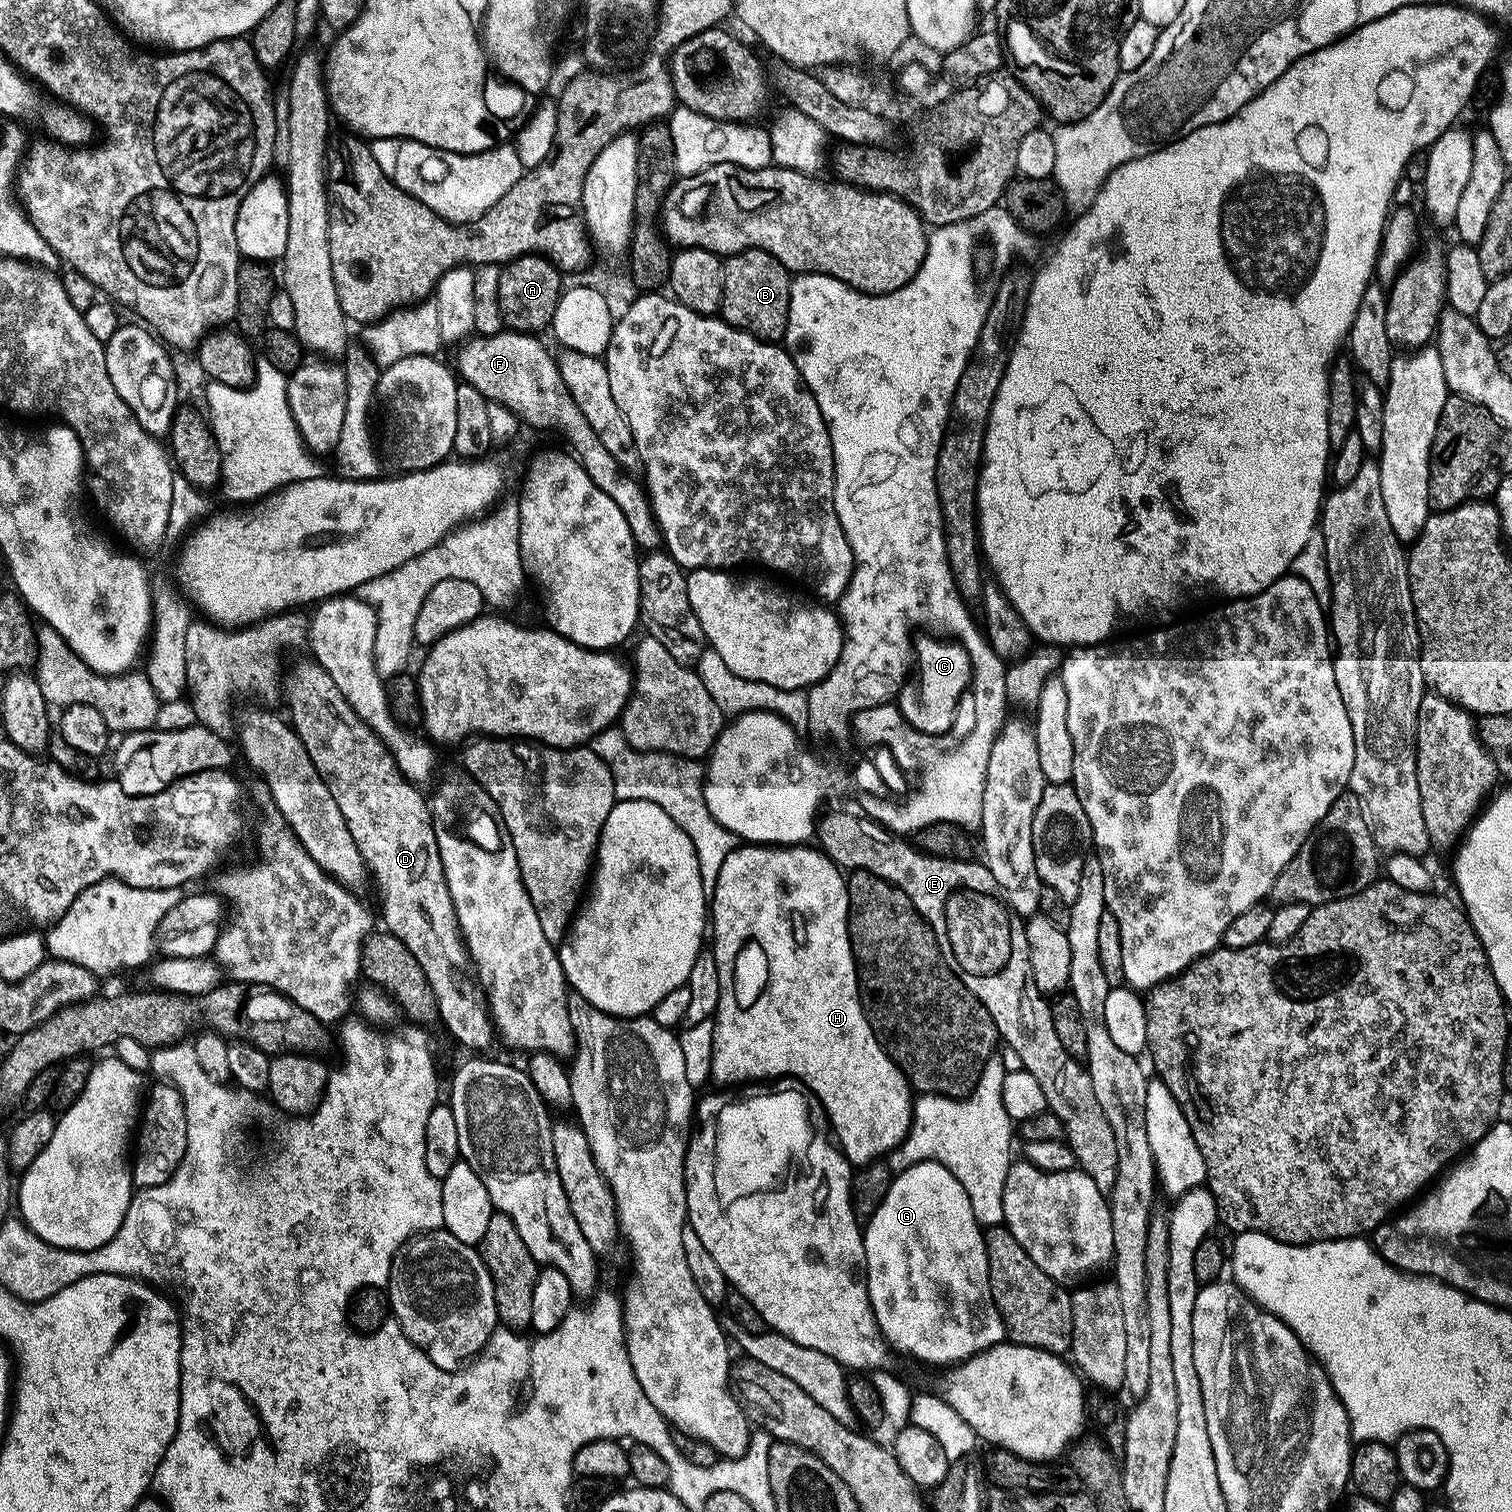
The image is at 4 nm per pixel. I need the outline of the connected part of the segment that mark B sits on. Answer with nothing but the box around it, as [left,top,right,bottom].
[719,252,793,345]

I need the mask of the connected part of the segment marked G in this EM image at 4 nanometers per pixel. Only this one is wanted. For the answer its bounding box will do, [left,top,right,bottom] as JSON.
[868,1163,1008,1366]

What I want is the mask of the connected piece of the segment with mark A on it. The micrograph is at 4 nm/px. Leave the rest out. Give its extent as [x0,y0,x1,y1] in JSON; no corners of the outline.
[500,254,566,334]

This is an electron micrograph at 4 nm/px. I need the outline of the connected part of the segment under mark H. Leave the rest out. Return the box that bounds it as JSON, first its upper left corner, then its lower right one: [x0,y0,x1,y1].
[710,846,914,1169]

